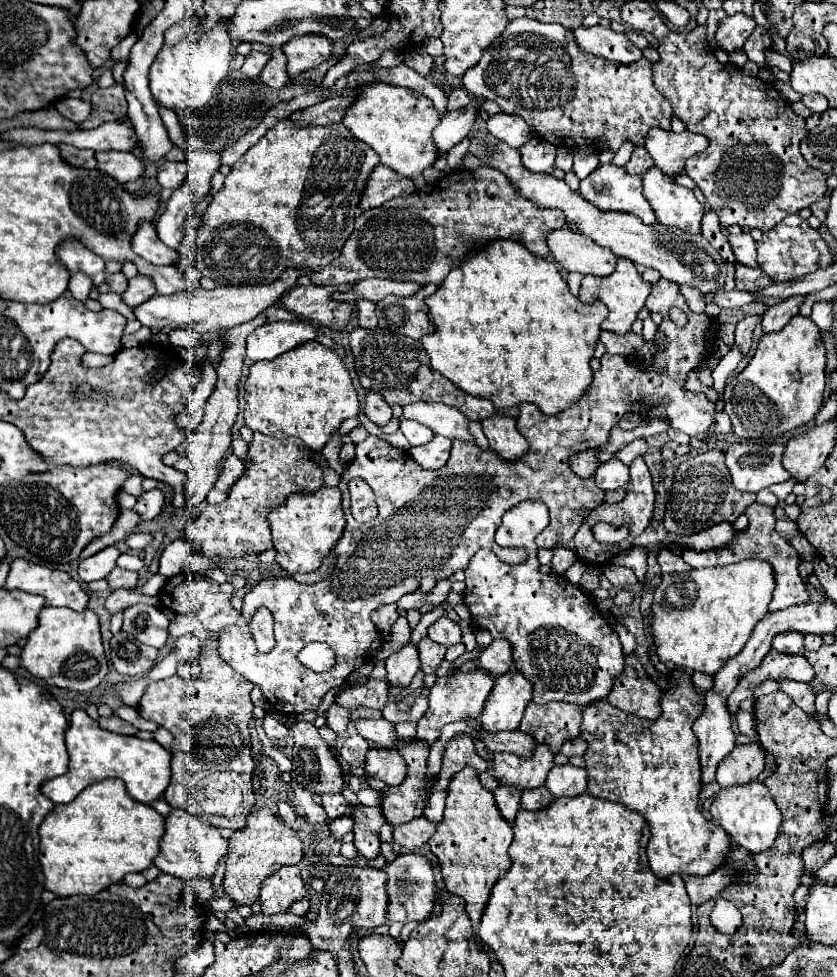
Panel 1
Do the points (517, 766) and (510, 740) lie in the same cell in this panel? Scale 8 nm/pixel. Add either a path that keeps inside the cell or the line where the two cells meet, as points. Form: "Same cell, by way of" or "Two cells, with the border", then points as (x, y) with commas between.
Two cells, with the border (495, 753), (513, 753), (513, 755), (525, 759), (530, 759), (531, 757), (533, 757), (535, 749), (537, 748), (538, 744)

